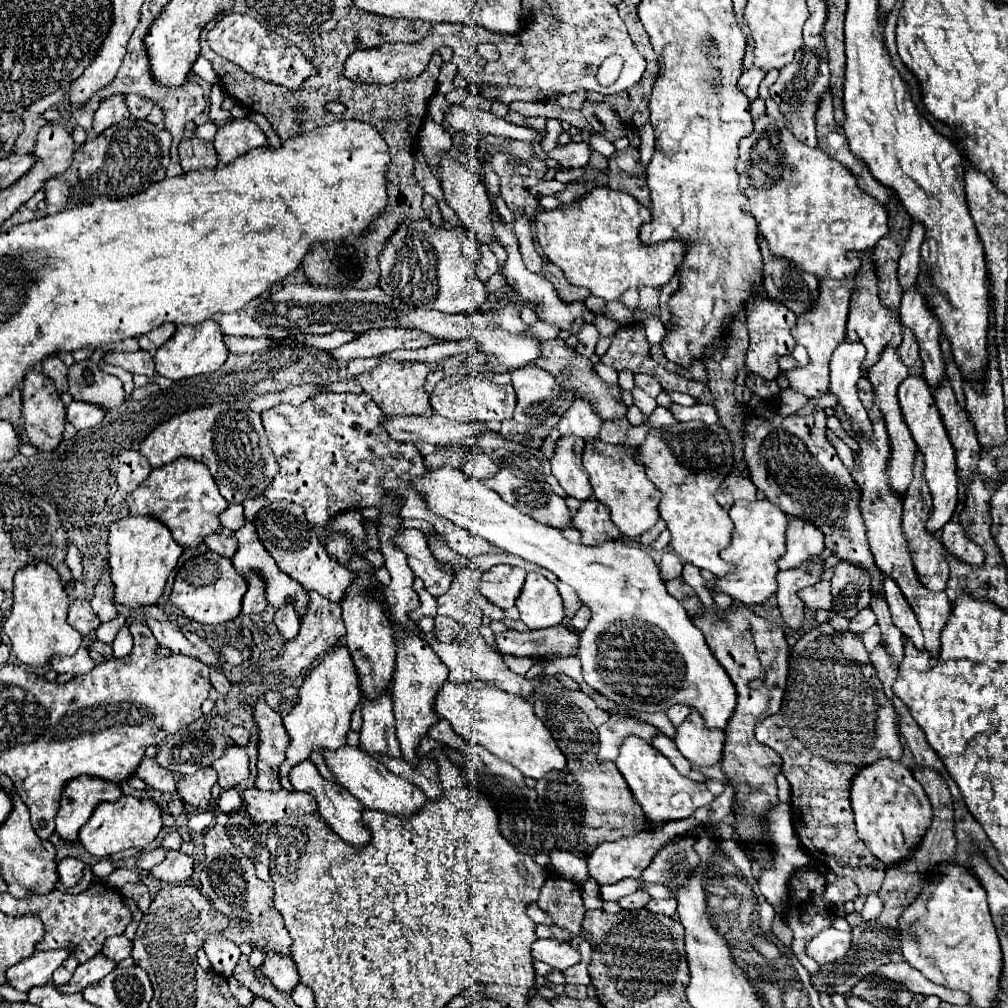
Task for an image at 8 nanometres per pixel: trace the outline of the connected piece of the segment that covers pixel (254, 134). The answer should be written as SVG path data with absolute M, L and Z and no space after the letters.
M240 118L240 120L230 120L222 128L218 128L214 146L218 152L220 164L230 164L238 156L246 154L248 150L270 146L270 144L266 134L252 120Z

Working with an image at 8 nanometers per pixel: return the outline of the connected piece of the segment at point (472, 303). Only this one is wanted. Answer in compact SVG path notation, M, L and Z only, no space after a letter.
M428 218L404 220L396 232L388 238L380 260L380 288L416 308L432 308L446 314L468 312L486 302L486 288L476 276L480 264L480 244L476 236L462 226L452 226L442 220L442 226L434 226Z

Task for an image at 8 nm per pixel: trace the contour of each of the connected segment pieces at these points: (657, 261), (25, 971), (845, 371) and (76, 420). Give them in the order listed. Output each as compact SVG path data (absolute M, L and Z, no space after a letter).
M600 186L572 204L540 212L536 216L536 236L544 256L560 266L570 284L588 288L592 296L608 302L618 300L628 288L662 288L684 260L684 244L676 240L658 246L640 244L638 230L644 222L650 222L648 208L624 192Z
M70 948L48 950L48 952L36 950L30 958L24 958L20 964L8 968L8 984L20 992L28 992L34 986L42 986L50 982L56 966L60 966L70 956L72 956Z
M846 340L836 348L830 360L830 384L828 390L838 398L838 404L842 406L850 428L854 434L870 438L872 436L872 424L868 420L868 414L858 398L858 380L862 378L860 364L866 356L866 348L856 342L848 344Z
M72 402L68 408L66 408L66 420L76 428L76 430L88 430L92 426L98 426L104 418L104 410L102 408L96 408L96 406L90 406L90 404L80 404L80 402Z

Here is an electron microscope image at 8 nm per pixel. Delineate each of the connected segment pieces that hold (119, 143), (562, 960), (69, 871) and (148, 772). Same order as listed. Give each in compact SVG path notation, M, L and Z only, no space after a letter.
M122 120L114 124L92 142L82 144L76 150L76 160L64 176L56 176L44 186L46 204L58 208L76 208L94 202L96 198L120 200L144 192L150 184L166 178L166 166L170 162L170 140L164 128L150 124L148 120Z
M536 940L532 944L532 958L550 964L554 970L566 970L580 962L578 950L558 940Z
M64 858L58 862L58 872L60 872L60 882L68 888L76 886L82 878L82 872L84 872L84 862L76 860L76 858Z
M154 758L142 760L142 766L136 770L136 776L142 778L154 790L176 792L176 774L166 770L166 768L156 768Z

